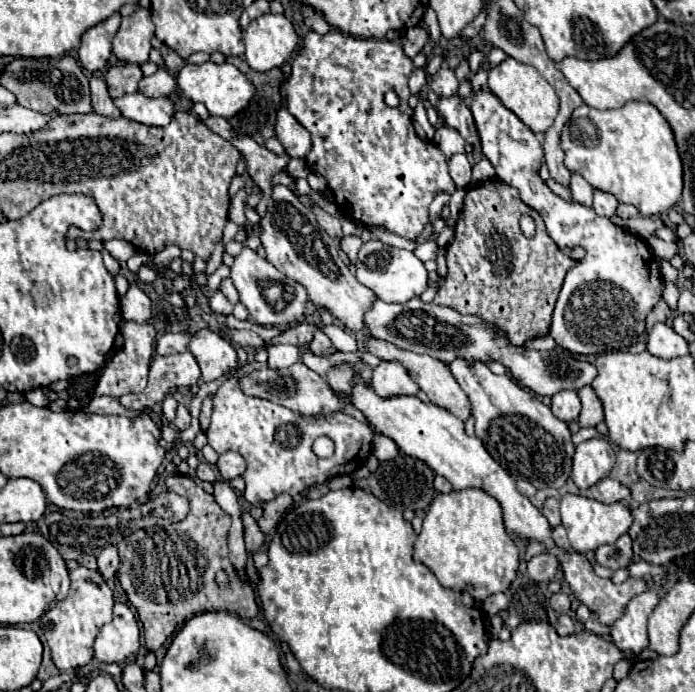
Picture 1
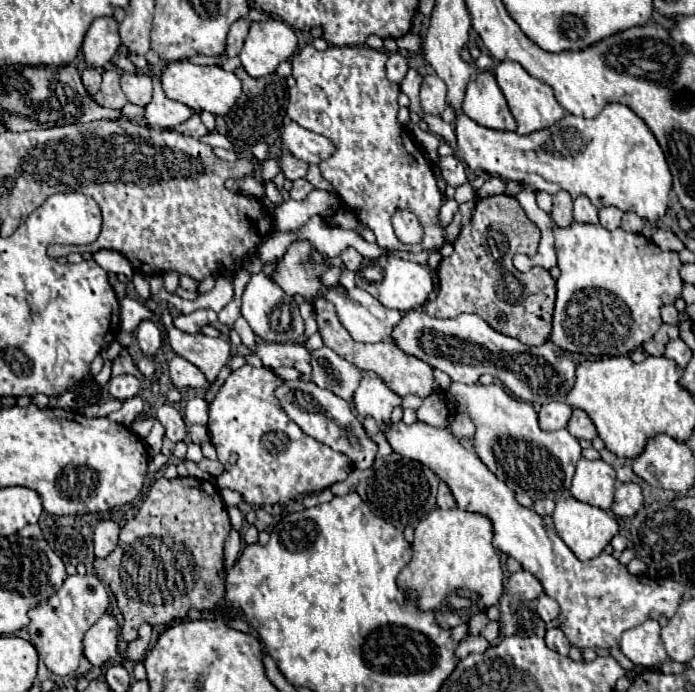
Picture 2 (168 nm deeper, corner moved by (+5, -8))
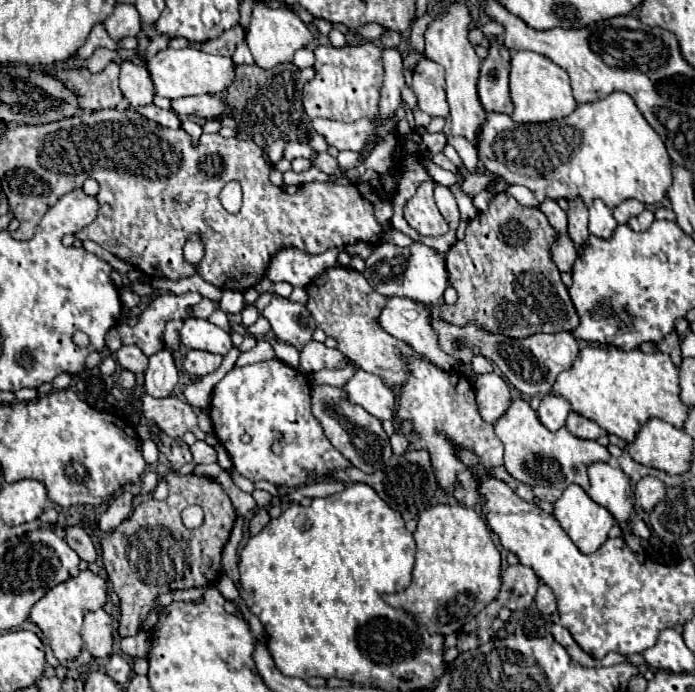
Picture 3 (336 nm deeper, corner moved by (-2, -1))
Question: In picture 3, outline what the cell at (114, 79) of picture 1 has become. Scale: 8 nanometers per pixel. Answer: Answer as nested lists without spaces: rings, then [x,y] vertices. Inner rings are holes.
[[[115,62],[99,74],[91,74],[87,68],[65,68],[55,72],[55,76],[79,96],[79,106],[85,110],[117,108],[123,102],[119,88],[119,66]]]

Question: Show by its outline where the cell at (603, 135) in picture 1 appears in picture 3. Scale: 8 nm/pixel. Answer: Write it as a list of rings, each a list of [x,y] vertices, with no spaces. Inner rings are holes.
[[[613,92],[607,98],[593,102],[593,104],[579,104],[577,110],[563,118],[551,120],[541,124],[519,124],[507,114],[487,114],[485,122],[479,128],[479,144],[477,144],[479,160],[483,166],[507,180],[509,184],[527,186],[535,198],[541,202],[547,198],[575,198],[581,196],[583,202],[589,206],[595,198],[603,200],[609,208],[615,208],[619,202],[635,198],[643,204],[661,204],[669,184],[673,182],[673,164],[665,150],[661,136],[649,126],[643,118],[639,108],[635,106],[633,98],[625,92]]]

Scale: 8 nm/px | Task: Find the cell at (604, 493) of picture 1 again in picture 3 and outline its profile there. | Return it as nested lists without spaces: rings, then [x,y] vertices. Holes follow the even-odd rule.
[[[645,476],[635,484],[633,494],[635,494],[637,506],[641,506],[643,510],[653,510],[653,506],[665,498],[665,486],[659,478]]]

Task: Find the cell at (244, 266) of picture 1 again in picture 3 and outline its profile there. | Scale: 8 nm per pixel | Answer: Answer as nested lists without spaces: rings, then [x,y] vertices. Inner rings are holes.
[[[271,294],[271,302],[265,306],[261,314],[269,320],[277,340],[293,344],[295,348],[301,348],[305,342],[311,340],[311,334],[315,330],[315,320],[307,310],[307,306]]]

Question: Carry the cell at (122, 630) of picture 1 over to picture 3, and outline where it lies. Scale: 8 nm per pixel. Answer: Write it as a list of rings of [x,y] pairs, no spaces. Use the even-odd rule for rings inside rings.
[[[95,610],[85,616],[83,622],[83,642],[95,658],[107,658],[113,650],[113,626],[111,616],[105,610]]]

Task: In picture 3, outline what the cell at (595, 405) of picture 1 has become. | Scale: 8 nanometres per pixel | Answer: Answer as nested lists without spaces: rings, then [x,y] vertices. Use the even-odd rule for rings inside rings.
[[[571,412],[569,418],[567,418],[567,430],[579,438],[589,438],[589,440],[597,440],[599,436],[607,434],[599,424],[595,424],[593,420],[577,414],[577,412]]]

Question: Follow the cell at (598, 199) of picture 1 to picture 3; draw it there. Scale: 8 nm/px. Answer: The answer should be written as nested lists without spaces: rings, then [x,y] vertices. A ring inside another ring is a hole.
[[[625,200],[621,202],[617,208],[613,208],[613,218],[619,222],[619,224],[627,224],[627,220],[631,216],[637,216],[645,210],[645,206],[639,202],[639,200]]]

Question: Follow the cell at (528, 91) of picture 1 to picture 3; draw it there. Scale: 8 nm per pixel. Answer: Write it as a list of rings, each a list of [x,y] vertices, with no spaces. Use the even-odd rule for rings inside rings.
[[[511,52],[511,98],[515,104],[515,112],[511,118],[515,122],[531,124],[531,122],[547,122],[569,116],[577,102],[573,100],[569,76],[563,68],[553,64],[549,58],[535,52]]]

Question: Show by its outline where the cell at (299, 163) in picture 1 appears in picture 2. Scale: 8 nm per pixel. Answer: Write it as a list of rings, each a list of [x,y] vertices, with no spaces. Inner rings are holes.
[[[299,178],[293,182],[293,187],[289,191],[290,198],[301,201],[306,199],[308,193],[310,193],[314,187],[305,178]]]

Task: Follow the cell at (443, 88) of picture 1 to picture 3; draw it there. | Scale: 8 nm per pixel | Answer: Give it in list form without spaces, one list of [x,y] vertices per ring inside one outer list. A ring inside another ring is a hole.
[[[421,60],[413,70],[413,92],[419,100],[419,110],[429,116],[447,116],[449,106],[445,98],[445,70],[433,60]]]

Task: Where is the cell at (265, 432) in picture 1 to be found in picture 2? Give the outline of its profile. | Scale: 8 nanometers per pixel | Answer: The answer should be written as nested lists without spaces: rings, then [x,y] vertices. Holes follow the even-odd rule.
[[[244,365],[222,383],[214,401],[210,403],[208,431],[216,445],[218,461],[224,465],[222,475],[216,477],[220,489],[234,489],[246,497],[250,505],[288,503],[298,495],[320,493],[336,481],[344,481],[352,471],[346,455],[310,439],[280,407],[276,389],[284,381],[268,367]],[[230,453],[238,453],[238,461],[230,465]]]

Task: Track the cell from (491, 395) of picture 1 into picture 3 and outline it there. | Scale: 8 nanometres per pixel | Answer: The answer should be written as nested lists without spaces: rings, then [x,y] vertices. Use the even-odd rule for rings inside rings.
[[[521,396],[511,398],[509,408],[493,426],[495,426],[495,436],[505,446],[503,462],[507,472],[517,482],[523,482],[529,486],[553,486],[553,488],[565,490],[571,484],[579,484],[581,488],[587,488],[589,486],[587,466],[593,462],[607,462],[611,458],[607,448],[597,444],[595,440],[581,440],[573,436],[567,428],[557,432],[547,430],[541,424],[537,412]]]

